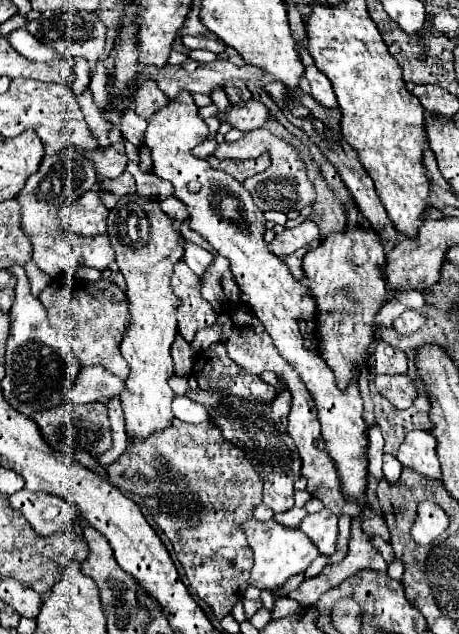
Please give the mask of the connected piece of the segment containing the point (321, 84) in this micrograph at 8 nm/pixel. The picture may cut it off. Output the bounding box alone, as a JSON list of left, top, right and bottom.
[305,65,339,109]

